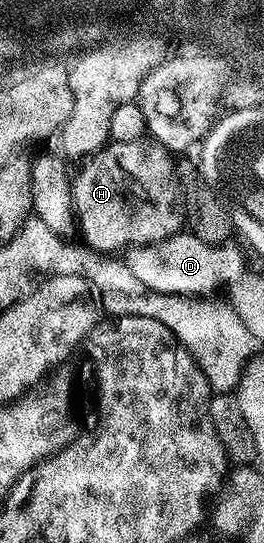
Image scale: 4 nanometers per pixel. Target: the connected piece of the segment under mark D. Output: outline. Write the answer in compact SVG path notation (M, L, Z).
M182 231L175 234L175 244L167 248L167 256L163 256L163 260L151 260L151 264L139 264L139 273L134 278L154 293L211 298L222 284L224 287L244 275L243 256L234 248L234 243L223 242L216 246L207 243L202 235L194 235Z

